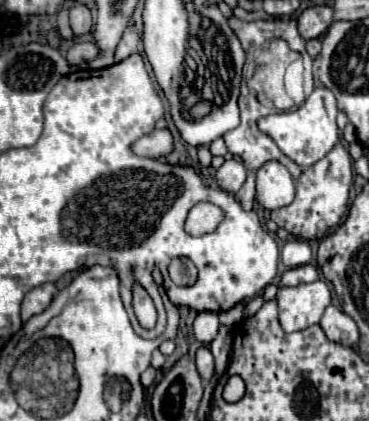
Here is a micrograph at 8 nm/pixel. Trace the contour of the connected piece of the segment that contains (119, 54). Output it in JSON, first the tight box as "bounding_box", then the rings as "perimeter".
{"bounding_box":[114,19,140,61],"perimeter":[[[130,19],[130,23],[128,23],[128,29],[124,31],[124,37],[122,37],[122,41],[120,41],[118,49],[116,49],[116,57],[114,57],[114,61],[126,59],[126,57],[128,57],[132,51],[136,51],[136,47],[138,47],[138,41],[140,41],[140,37],[138,37],[136,25],[134,25],[134,21]]]}

